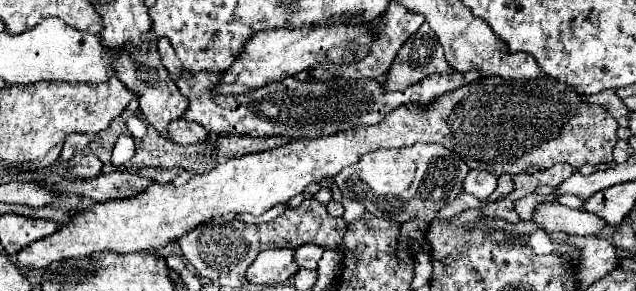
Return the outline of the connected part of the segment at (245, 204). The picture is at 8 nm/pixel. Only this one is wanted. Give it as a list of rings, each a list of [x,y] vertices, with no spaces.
[[[479,78],[477,82],[435,98],[427,106],[403,104],[387,114],[381,124],[357,126],[333,136],[301,138],[273,150],[231,158],[207,174],[193,176],[183,186],[151,184],[149,190],[137,198],[95,204],[77,214],[75,222],[61,226],[53,238],[33,242],[33,246],[21,250],[21,254],[17,254],[17,264],[27,270],[41,270],[51,262],[81,258],[101,250],[161,250],[171,244],[173,238],[179,238],[193,230],[193,226],[215,216],[227,212],[249,212],[259,216],[275,204],[283,204],[301,194],[307,184],[333,178],[343,168],[355,164],[365,152],[377,148],[437,142],[459,154],[469,168],[487,170],[495,176],[515,176],[527,172],[529,166],[547,170],[559,162],[567,162],[573,168],[613,162],[613,148],[619,140],[617,128],[619,124],[603,106],[587,104],[569,84],[555,78]]]

